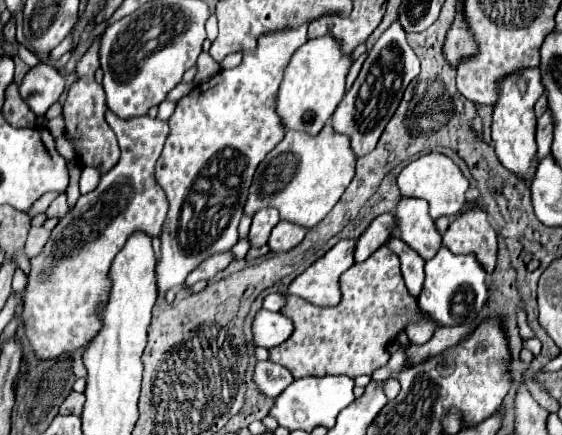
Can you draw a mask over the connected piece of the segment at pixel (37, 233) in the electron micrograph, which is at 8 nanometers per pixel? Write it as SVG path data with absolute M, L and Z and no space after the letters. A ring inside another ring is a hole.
M32 227L30 233L28 233L28 241L26 241L26 255L28 257L36 257L42 253L44 245L48 243L50 239L50 231L44 229L44 227Z

